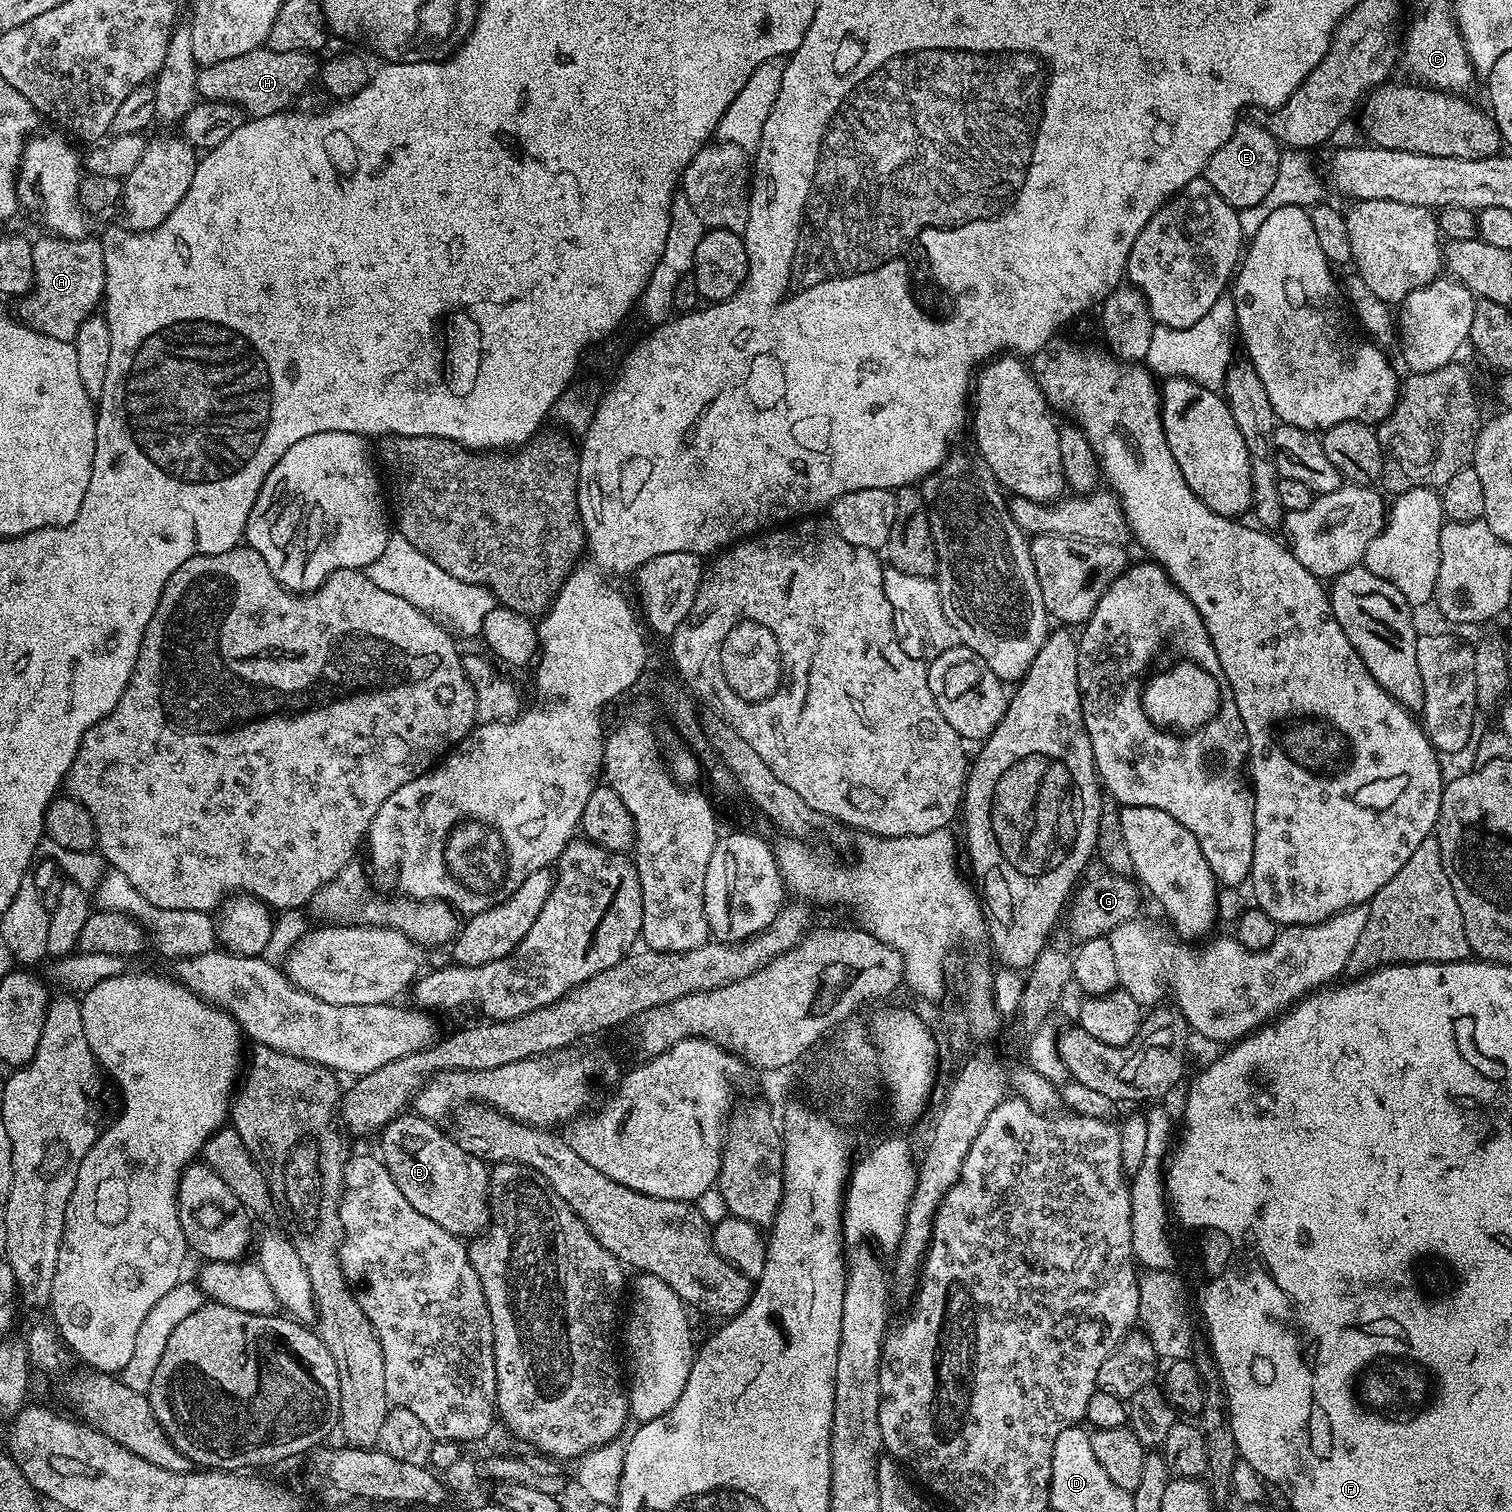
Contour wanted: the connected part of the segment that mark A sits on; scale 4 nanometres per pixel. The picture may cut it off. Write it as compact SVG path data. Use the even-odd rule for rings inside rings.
M51 234L45 237L33 243L34 282L31 292L19 301L18 316L36 332L72 342L78 334L78 326L101 307L106 296L103 246L96 238L64 240Z

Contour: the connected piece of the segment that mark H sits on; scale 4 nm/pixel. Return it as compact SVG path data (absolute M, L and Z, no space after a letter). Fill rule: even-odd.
M267 46L250 50L250 54L238 54L238 58L226 58L226 62L214 62L203 65L196 74L196 91L205 101L221 100L227 104L236 104L249 117L269 116L293 107L292 104L311 84L318 80L318 60L310 52L279 52Z

